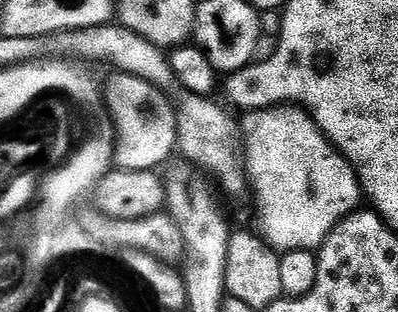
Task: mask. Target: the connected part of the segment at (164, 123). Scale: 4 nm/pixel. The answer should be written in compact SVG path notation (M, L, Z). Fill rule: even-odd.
M114 73L113 78L103 86L103 97L107 106L108 117L115 121L116 144L114 165L122 170L152 170L158 169L171 154L174 155L178 145L176 132L176 112L171 101L155 86L141 80L132 74Z

